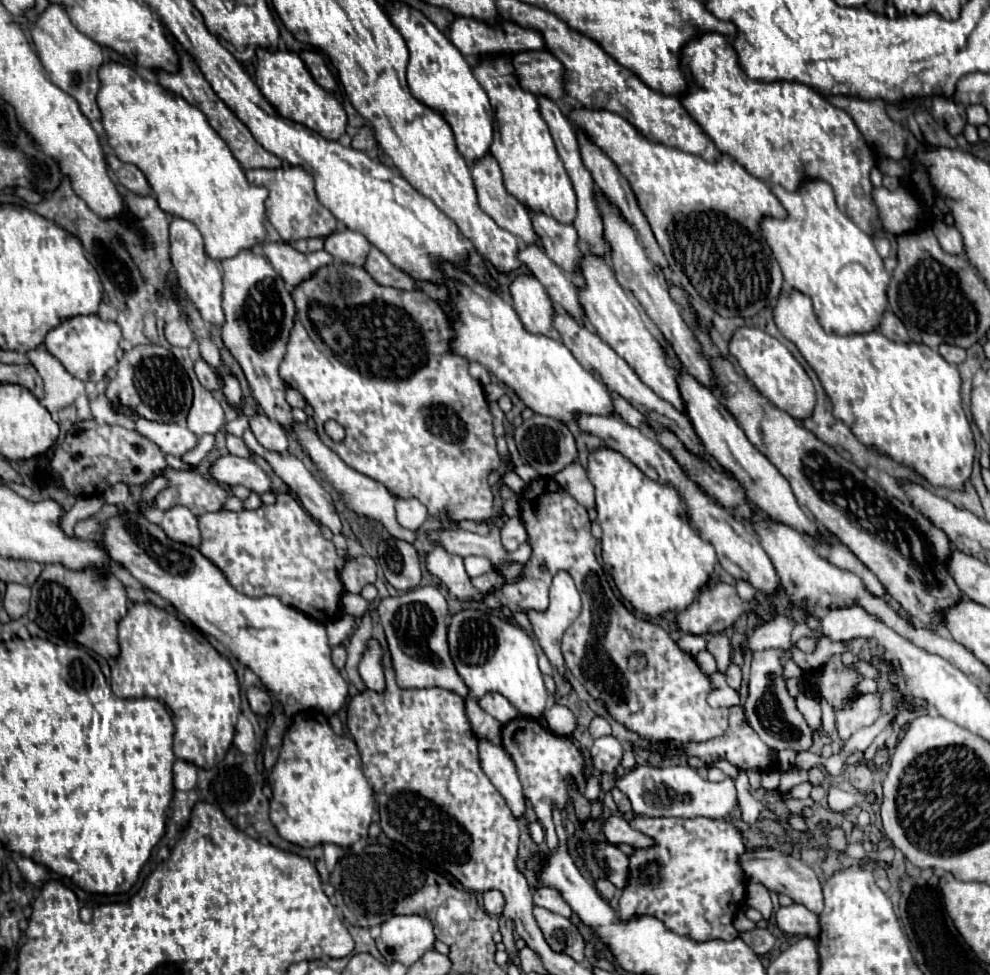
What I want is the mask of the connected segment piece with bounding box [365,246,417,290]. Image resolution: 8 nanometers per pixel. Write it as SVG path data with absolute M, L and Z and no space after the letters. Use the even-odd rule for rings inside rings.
M375 246L371 248L371 252L367 256L365 270L375 282L379 282L383 286L391 286L391 288L397 288L397 290L415 290L417 288L413 278L407 276L405 272L401 272L399 268L395 268L389 262L389 258L381 250L377 250Z

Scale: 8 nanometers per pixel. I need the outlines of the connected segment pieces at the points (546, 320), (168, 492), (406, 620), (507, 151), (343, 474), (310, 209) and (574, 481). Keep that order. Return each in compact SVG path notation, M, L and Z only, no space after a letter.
M519 276L511 284L511 296L515 312L527 332L549 336L553 340L559 338L559 332L553 328L551 322L553 304L545 288L533 276Z
M169 466L163 468L159 474L169 480L169 486L161 490L153 500L159 510L185 506L195 516L203 516L207 512L217 512L225 506L227 490L215 480L207 480L197 472L173 470Z
M419 586L401 596L381 598L377 604L381 624L389 642L393 668L397 672L397 684L403 688L429 688L439 686L453 690L467 698L465 688L447 650L447 602L435 590L435 586Z
M485 54L475 62L473 74L485 88L495 110L499 142L491 146L491 154L501 166L509 194L519 198L519 202L529 206L533 212L543 212L563 224L573 224L577 214L577 198L571 180L555 150L549 128L539 114L537 96L519 86L513 68L513 54Z
M297 424L295 434L297 434L297 440L299 440L299 444L303 446L303 450L309 452L309 456L311 456L311 460L317 464L317 468L327 476L327 480L331 480L331 484L335 486L335 490L341 494L341 498L345 500L347 508L351 508L353 512L357 512L357 514L361 514L361 516L369 516L369 518L379 520L379 522L381 522L395 538L399 538L399 540L405 540L405 542L415 542L415 540L417 540L417 534L415 534L415 532L411 532L411 530L399 526L399 522L395 520L395 500L397 500L397 498L395 498L381 482L377 482L377 480L373 480L373 478L369 478L369 476L365 476L365 474L361 474L361 472L349 468L333 450L329 450L329 448L319 440L319 436L317 436L307 424Z
M285 164L279 170L257 168L257 170L247 170L247 178L251 184L265 186L269 190L269 196L265 200L267 218L285 242L297 242L301 238L329 236L337 228L335 216L323 204L319 204L315 196L313 176L307 174L303 168L289 166L289 164Z
M573 462L571 466L563 468L559 474L553 474L553 480L563 486L581 506L593 508L595 506L595 488L587 478L585 468L579 462Z

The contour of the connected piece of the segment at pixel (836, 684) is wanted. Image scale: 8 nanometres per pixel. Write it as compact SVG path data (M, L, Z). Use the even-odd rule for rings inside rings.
M833 656L817 674L811 674L807 684L811 684L819 696L823 696L833 708L843 708L855 698L853 686L861 678L877 678L877 670L869 662L857 662L857 670L843 666L841 656Z

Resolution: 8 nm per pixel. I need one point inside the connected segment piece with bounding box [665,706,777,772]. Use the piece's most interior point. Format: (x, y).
(740, 745)

